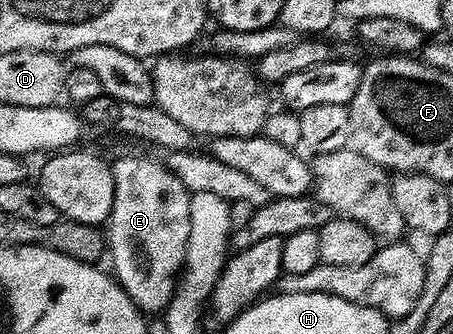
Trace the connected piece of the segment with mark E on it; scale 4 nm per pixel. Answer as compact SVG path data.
M122 156L113 161L114 201L108 221L108 260L114 263L113 275L136 307L143 313L161 313L176 291L176 281L186 262L188 226L190 225L190 198L192 193L166 168L161 159L149 160L146 156Z

